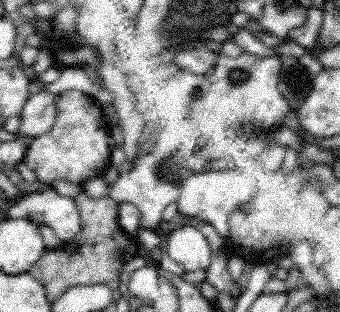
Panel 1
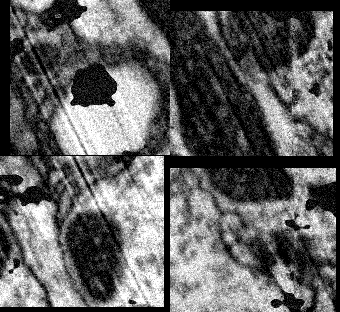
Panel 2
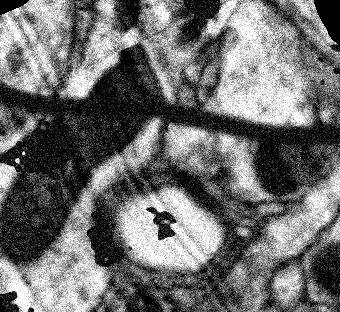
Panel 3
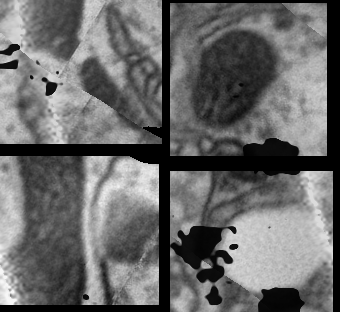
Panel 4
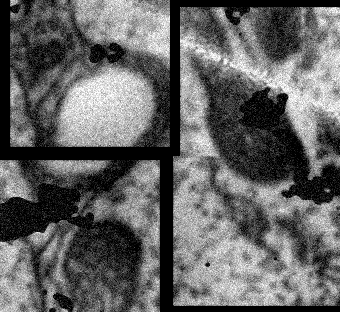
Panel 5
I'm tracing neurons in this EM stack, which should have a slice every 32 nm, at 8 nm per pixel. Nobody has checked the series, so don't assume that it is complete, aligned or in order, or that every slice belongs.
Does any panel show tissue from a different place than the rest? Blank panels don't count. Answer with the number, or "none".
1

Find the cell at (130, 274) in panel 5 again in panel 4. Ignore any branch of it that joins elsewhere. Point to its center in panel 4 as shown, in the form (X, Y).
(284, 86)

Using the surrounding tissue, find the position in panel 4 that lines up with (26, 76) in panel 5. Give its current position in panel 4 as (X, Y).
(222, 175)

